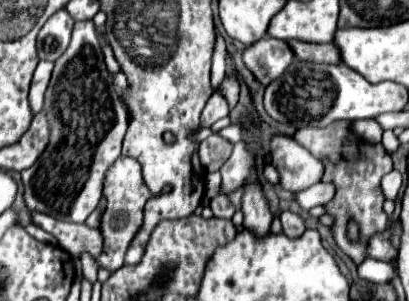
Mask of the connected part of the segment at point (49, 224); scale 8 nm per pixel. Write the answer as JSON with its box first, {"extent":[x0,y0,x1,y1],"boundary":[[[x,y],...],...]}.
{"extent":[32,212,102,256],"boundary":[[[32,212],[32,222],[50,232],[58,240],[58,244],[72,256],[78,256],[82,252],[98,256],[102,252],[102,234],[98,228],[90,228],[86,224],[58,222],[52,216],[38,212]]]}

